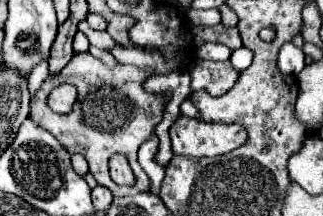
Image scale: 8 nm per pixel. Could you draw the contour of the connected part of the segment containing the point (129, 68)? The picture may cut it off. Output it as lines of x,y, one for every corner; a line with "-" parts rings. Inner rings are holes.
89,51
75,53
73,59
59,73
49,75
43,81
43,85
35,93
35,99
31,101
29,117
33,119
33,123
53,133
69,153
83,153
83,157
89,163
89,173
95,177
99,185
107,187
113,193
113,197
143,193
149,189
149,177
137,161
137,151
147,139
153,137
155,127
161,123
165,113
165,95
163,93
155,95
143,89
143,83
151,75
155,75
155,71
141,69
135,65
117,63
115,67
107,67
101,59
93,57
-
61,83
71,83
77,89
77,101
73,103
73,109
65,115
53,113
47,107
49,91
-
115,153
127,155
131,159
131,169
137,177
135,187
119,187
111,181
107,161

